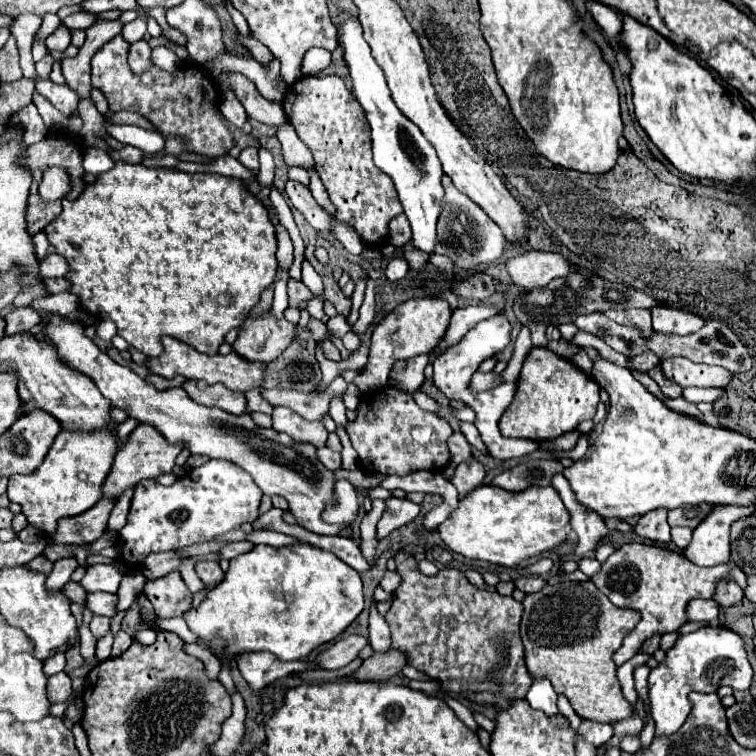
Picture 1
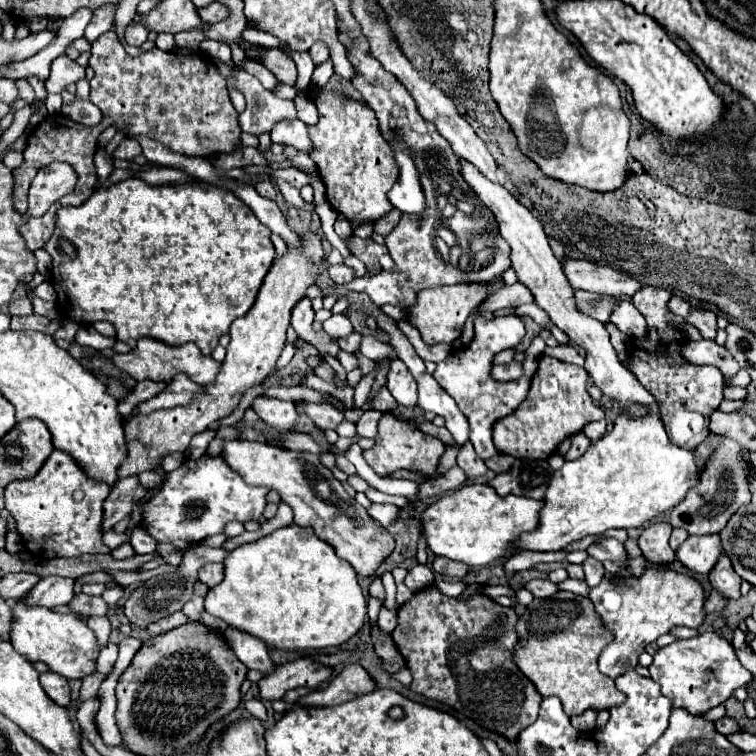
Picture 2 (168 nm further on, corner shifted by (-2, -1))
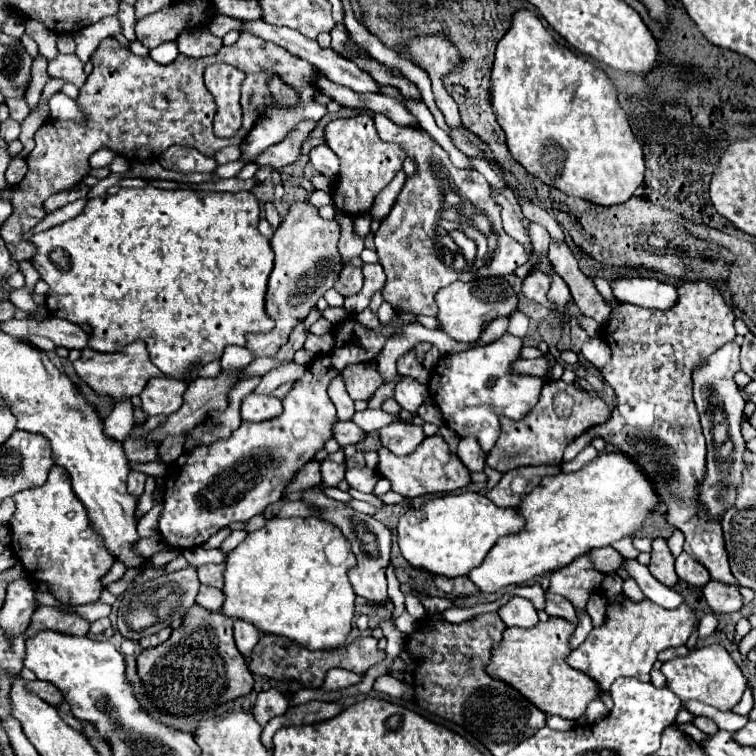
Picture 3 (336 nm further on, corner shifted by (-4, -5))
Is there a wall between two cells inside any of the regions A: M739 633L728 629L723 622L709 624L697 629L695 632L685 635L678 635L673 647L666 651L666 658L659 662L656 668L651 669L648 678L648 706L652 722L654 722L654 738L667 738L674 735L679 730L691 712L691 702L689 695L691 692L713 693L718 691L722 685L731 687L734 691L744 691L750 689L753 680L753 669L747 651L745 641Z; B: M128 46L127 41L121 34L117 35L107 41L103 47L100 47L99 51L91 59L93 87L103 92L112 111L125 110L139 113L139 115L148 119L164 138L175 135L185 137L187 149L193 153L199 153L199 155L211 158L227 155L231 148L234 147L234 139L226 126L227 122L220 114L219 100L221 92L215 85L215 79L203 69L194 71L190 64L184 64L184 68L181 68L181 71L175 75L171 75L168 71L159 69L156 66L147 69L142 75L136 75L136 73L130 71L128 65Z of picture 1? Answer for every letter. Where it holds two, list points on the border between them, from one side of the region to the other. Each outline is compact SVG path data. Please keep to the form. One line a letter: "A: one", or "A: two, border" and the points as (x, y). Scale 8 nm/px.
A: one
B: one

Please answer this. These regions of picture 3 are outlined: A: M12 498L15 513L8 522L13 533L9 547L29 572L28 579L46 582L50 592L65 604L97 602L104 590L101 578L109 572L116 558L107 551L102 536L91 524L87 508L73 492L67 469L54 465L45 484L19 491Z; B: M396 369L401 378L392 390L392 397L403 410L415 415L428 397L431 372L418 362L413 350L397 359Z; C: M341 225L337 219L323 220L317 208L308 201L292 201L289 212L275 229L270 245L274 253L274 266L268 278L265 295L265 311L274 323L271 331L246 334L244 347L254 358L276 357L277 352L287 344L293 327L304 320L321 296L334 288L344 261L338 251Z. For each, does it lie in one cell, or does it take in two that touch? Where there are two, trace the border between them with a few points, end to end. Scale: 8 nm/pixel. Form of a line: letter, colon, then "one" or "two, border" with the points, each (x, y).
A: one
B: two, border (401, 377), (403, 375), (411, 375), (427, 385)
C: one

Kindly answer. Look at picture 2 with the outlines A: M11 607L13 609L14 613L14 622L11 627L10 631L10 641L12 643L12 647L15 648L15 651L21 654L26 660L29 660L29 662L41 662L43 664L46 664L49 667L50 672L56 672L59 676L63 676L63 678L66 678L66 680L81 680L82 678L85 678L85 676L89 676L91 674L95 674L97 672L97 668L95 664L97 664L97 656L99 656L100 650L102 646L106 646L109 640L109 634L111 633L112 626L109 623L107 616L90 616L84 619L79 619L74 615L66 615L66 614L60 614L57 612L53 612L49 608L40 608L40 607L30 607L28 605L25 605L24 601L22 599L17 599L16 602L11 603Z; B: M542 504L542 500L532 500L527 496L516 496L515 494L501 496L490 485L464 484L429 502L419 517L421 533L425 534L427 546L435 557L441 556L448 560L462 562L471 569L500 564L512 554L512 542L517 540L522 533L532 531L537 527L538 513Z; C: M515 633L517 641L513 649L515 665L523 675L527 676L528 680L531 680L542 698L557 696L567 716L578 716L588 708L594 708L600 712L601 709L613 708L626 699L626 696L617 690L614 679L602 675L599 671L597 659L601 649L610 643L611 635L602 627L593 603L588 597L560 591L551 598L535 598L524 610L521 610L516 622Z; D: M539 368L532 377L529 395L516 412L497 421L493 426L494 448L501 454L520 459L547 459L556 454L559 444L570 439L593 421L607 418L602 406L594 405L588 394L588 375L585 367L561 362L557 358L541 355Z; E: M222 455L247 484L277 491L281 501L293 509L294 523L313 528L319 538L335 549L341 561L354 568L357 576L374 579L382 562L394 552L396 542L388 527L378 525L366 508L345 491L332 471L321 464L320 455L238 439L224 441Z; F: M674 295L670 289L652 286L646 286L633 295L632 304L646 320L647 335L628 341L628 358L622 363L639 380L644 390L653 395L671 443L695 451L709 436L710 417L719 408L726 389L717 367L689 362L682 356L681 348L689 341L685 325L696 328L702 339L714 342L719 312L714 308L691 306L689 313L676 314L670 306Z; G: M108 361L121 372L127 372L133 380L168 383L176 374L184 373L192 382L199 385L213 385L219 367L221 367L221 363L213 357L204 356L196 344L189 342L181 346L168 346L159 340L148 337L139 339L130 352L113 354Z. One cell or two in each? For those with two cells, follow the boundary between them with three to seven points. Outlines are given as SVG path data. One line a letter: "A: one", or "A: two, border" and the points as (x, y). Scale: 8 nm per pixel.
A: two, border (85, 620), (86, 625), (92, 631), (101, 647)
B: one
C: one
D: one
E: one
F: one
G: one

